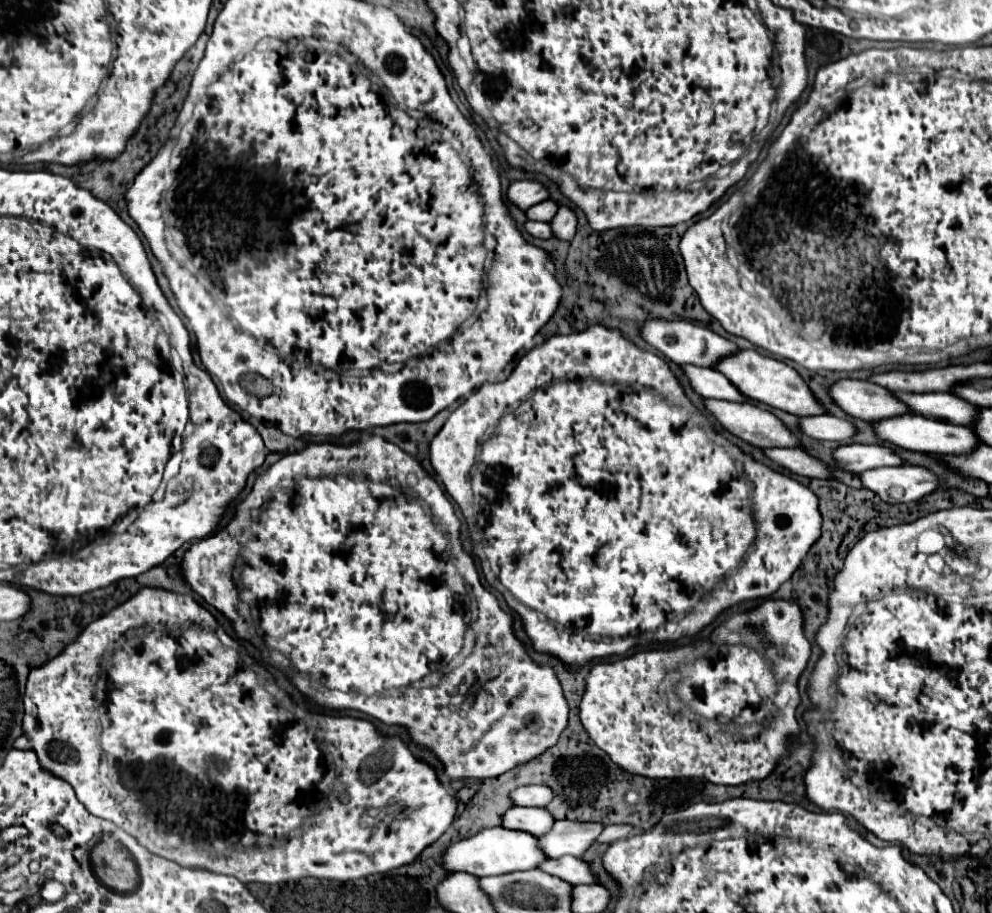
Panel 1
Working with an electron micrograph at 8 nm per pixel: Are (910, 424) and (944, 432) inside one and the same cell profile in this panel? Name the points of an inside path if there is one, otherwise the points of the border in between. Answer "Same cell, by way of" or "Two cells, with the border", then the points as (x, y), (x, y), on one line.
Same cell, by way of (927, 433)

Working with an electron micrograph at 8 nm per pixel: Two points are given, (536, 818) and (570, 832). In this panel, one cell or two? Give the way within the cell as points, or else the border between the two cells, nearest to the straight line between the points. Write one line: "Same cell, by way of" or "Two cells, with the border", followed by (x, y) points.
Two cells, with the border (536, 838), (540, 837), (541, 835), (544, 835), (544, 832), (549, 831), (549, 829), (551, 829), (552, 827), (552, 824), (555, 823), (555, 820)

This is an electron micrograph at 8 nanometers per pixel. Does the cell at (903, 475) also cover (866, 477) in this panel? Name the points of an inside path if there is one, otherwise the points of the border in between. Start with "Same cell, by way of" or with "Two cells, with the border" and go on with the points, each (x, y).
Same cell, by way of (884, 476)

